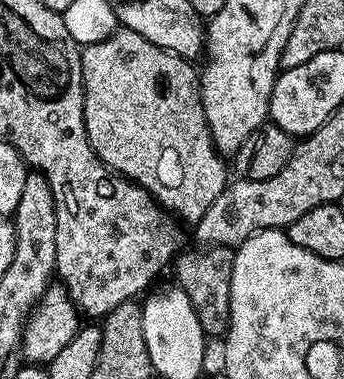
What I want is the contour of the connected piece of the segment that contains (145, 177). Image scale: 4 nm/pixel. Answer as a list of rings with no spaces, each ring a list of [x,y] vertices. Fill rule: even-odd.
[[[117,29],[108,38],[87,44],[81,50],[80,64],[84,82],[86,137],[97,157],[117,175],[150,192],[169,216],[177,215],[172,217],[185,219],[188,225],[204,218],[206,209],[214,205],[218,193],[228,186],[230,167],[224,164],[225,156],[217,152],[211,139],[197,68],[192,68],[195,66],[189,60],[127,29]]]

